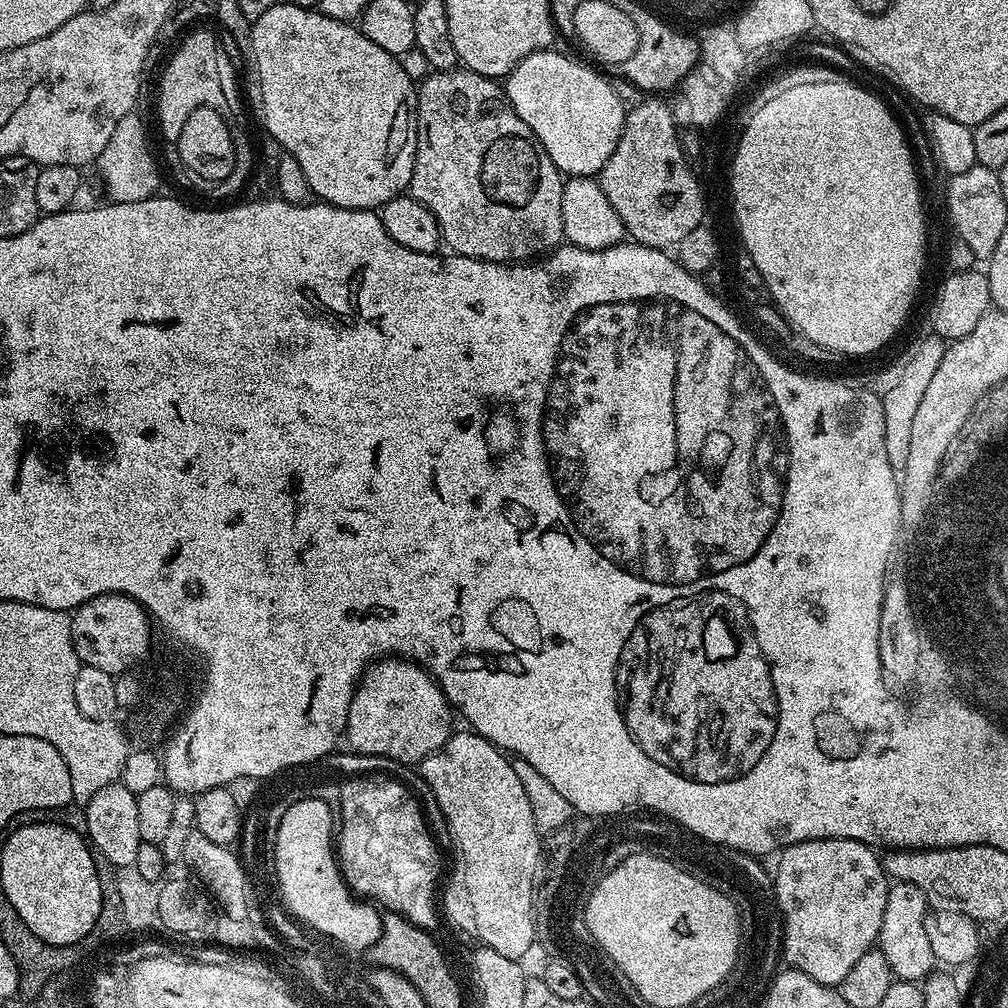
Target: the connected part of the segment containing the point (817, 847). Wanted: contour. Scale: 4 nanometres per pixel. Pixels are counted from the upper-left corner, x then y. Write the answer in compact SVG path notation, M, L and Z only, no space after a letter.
M826 838L825 840L807 840L797 844L789 844L779 853L778 859L780 861L776 864L776 872L774 870L774 887L776 907L783 917L783 945L786 948L786 958L791 967L797 968L802 974L810 974L810 978L814 978L814 982L839 986L846 978L846 974L850 974L854 962L858 962L858 958L862 958L862 954L873 951L874 945L879 941L880 927L886 909L887 892L890 887L890 877L884 871L881 857L879 855L876 857L876 852L877 849L873 845L863 844L857 840Z

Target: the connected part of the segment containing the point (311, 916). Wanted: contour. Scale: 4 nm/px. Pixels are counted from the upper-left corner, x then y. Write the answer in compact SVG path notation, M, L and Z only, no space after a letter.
M299 798L282 815L276 840L274 880L280 883L287 911L313 932L360 950L371 949L378 942L381 913L371 903L353 895L344 883L334 851L334 815L326 802Z

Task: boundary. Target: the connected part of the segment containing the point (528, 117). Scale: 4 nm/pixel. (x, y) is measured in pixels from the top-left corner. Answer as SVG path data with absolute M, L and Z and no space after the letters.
M557 50L530 54L506 78L508 103L534 130L538 142L550 154L565 177L595 177L606 166L624 129L626 104L595 72Z

